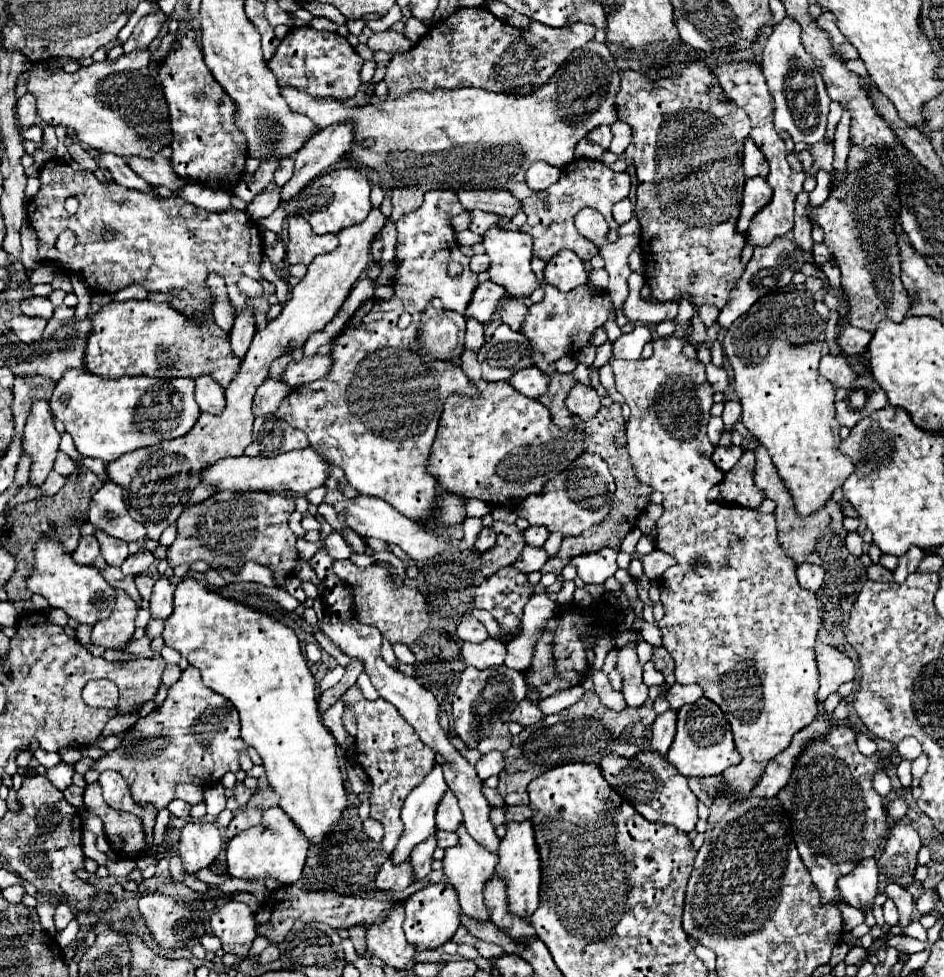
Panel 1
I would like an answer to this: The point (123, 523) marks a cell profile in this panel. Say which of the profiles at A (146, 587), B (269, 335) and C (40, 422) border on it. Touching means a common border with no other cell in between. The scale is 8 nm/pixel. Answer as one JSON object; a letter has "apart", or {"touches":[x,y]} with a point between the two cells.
{"A":"apart","B":{"touches":[124,499]},"C":"apart"}

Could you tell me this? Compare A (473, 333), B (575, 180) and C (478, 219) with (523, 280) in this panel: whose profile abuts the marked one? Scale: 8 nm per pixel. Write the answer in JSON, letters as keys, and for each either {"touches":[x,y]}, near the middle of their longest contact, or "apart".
{"A":"apart","B":{"touches":[531,239]},"C":{"touches":[490,226]}}

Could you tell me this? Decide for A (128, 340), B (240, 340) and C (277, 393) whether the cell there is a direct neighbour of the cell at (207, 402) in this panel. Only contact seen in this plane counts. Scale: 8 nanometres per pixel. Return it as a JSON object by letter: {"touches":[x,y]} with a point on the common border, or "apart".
{"A":{"touches":[212,378]},"B":"apart","C":"apart"}

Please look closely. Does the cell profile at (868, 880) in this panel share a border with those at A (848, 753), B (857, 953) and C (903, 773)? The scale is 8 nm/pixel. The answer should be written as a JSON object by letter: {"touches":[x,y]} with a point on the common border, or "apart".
{"A":{"touches":[850,872]},"B":"apart","C":"apart"}

